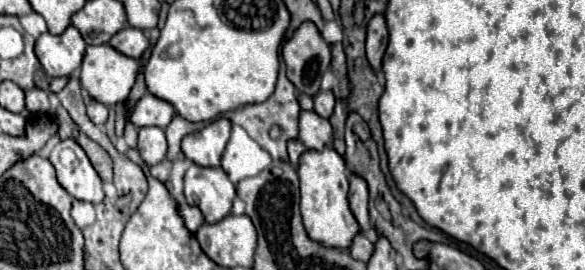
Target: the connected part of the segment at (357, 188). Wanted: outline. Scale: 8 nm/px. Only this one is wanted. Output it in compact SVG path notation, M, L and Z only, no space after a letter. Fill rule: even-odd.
M350 174L350 210L354 212L362 232L370 228L370 214L368 214L368 184L362 176Z

